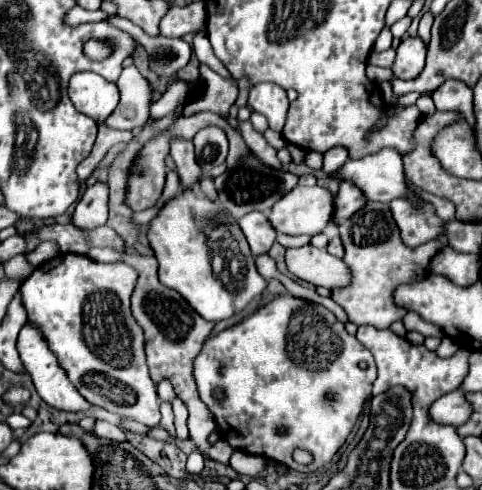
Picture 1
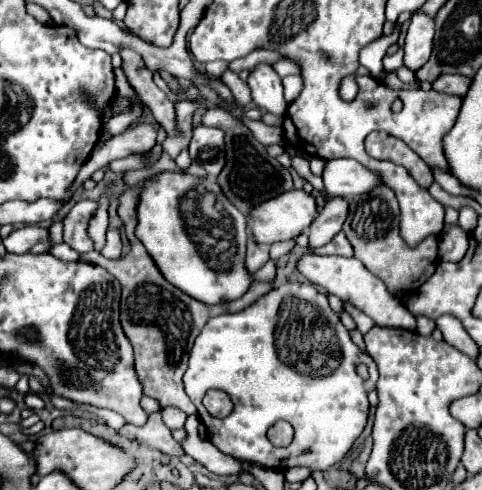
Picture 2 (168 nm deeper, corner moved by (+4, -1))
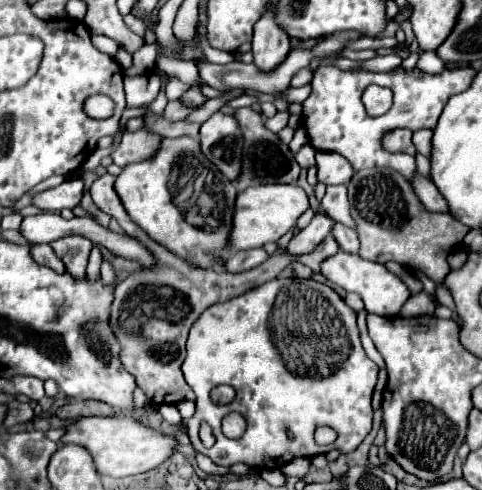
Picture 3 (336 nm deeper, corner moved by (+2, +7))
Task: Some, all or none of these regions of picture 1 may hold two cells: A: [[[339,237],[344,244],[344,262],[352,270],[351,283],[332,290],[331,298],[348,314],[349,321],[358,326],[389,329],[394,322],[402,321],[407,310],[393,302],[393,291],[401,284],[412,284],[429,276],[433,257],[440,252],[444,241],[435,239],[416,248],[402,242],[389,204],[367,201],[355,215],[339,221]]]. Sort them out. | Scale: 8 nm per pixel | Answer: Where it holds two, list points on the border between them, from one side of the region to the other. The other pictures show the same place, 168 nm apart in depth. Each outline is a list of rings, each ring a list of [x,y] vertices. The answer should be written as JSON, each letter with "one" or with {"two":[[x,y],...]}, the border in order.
{"A":"one"}

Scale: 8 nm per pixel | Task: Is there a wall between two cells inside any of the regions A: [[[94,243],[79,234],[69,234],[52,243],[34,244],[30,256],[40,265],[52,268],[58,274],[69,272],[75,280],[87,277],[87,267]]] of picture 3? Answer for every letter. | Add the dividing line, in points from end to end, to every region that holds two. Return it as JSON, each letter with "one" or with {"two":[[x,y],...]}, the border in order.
{"A":{"two":[[50,243],[49,245],[55,255],[67,271]]}}

